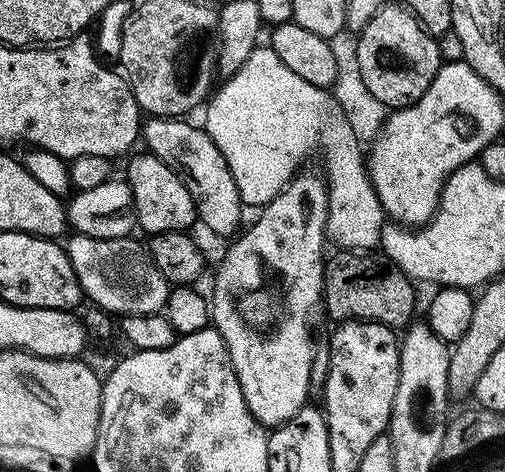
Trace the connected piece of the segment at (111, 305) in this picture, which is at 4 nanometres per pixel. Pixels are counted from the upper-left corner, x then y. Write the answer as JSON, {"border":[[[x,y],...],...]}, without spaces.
{"border":[[[77,233],[67,236],[66,250],[84,291],[84,299],[91,306],[108,311],[113,317],[159,315],[168,303],[168,279],[162,275],[158,265],[154,265],[147,246],[134,238],[100,240]]]}

